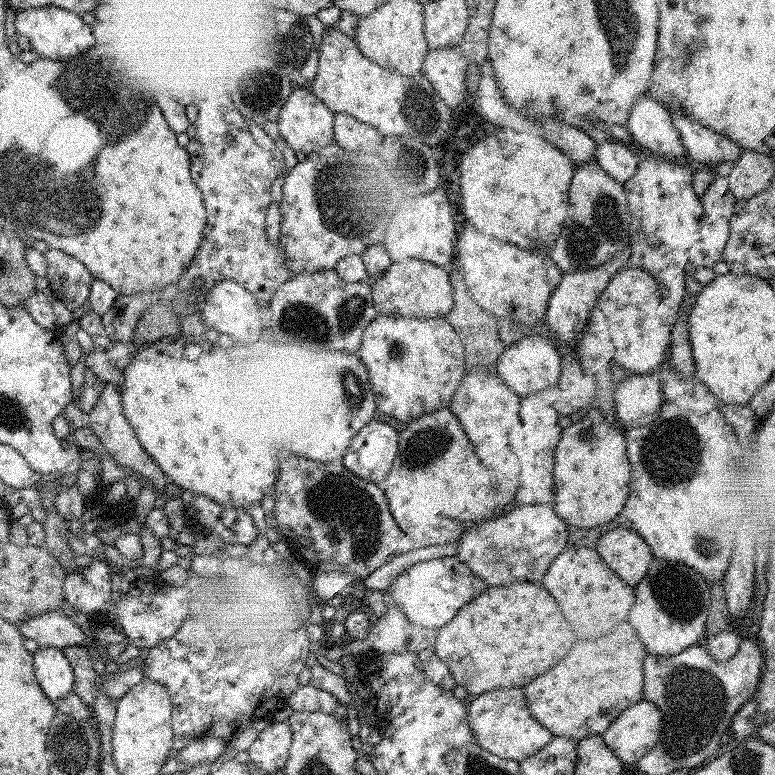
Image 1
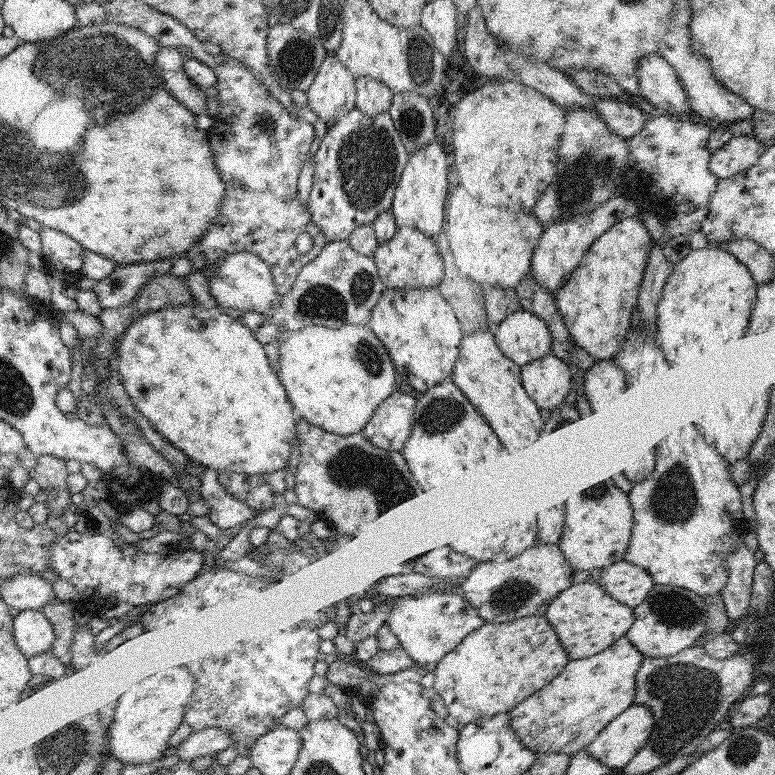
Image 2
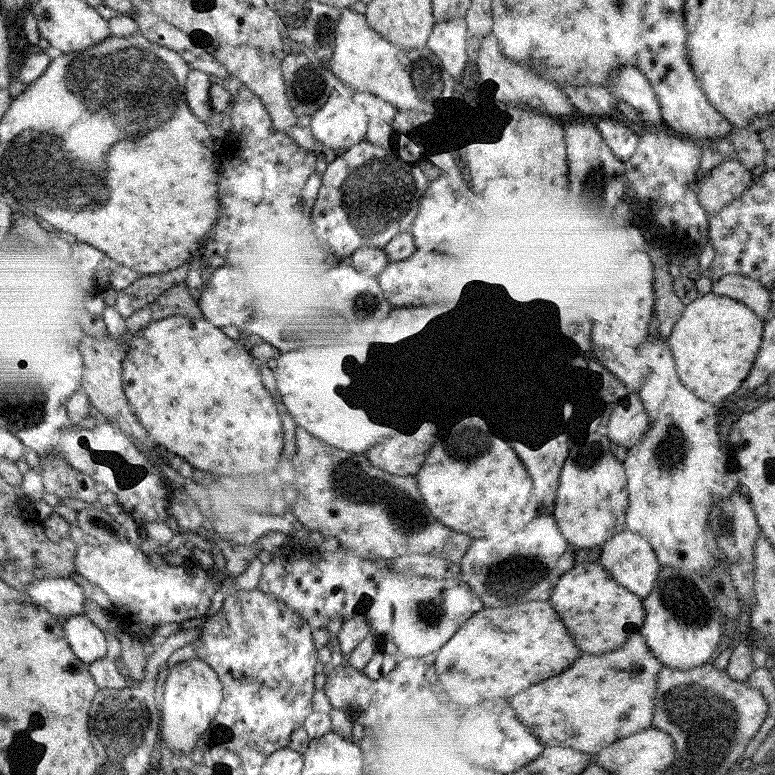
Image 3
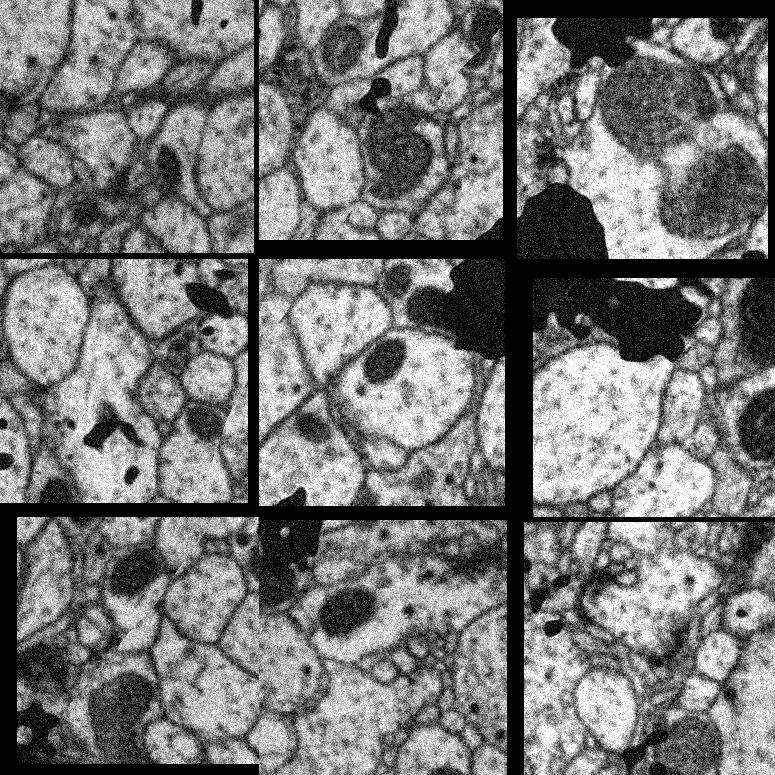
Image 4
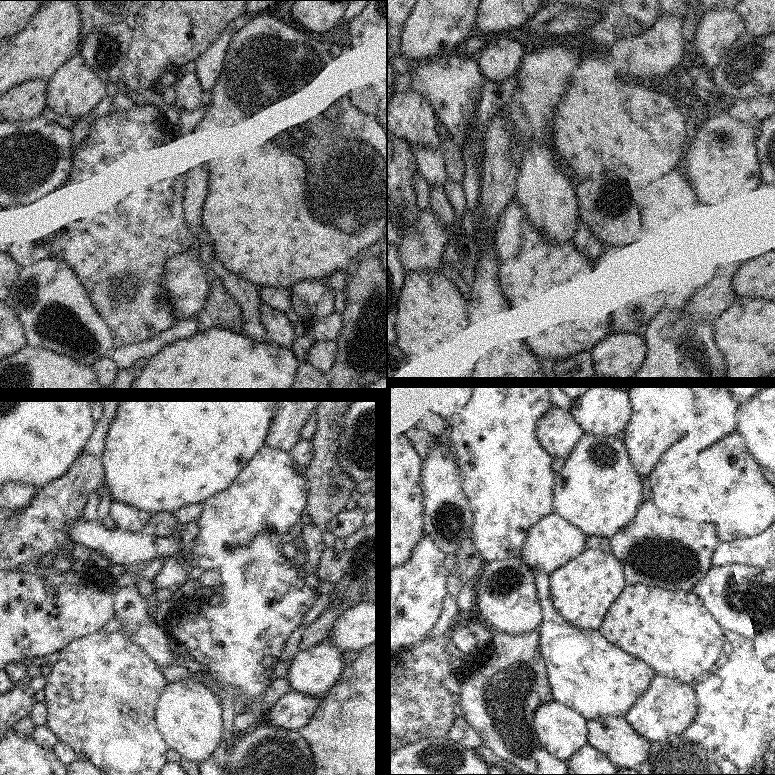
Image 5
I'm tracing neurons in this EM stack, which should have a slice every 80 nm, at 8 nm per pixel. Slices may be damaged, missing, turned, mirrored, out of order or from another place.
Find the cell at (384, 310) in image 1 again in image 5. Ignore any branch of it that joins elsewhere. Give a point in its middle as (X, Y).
(774, 277)

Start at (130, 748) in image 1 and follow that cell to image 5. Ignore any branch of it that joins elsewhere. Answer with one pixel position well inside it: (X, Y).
(187, 716)

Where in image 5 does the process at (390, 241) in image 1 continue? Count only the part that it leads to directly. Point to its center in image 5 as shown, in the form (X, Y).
(722, 162)

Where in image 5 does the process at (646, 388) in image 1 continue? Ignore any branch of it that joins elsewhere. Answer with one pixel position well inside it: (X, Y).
(556, 433)

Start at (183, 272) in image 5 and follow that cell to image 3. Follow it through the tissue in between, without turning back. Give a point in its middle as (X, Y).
(229, 301)

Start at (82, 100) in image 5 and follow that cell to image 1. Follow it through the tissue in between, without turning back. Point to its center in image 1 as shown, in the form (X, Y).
(306, 125)

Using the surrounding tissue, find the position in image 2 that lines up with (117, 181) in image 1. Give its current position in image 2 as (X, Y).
(110, 161)

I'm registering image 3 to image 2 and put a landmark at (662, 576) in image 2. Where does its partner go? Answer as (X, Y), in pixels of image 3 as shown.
(665, 556)

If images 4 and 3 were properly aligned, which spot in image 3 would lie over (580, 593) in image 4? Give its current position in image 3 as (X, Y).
(208, 577)

